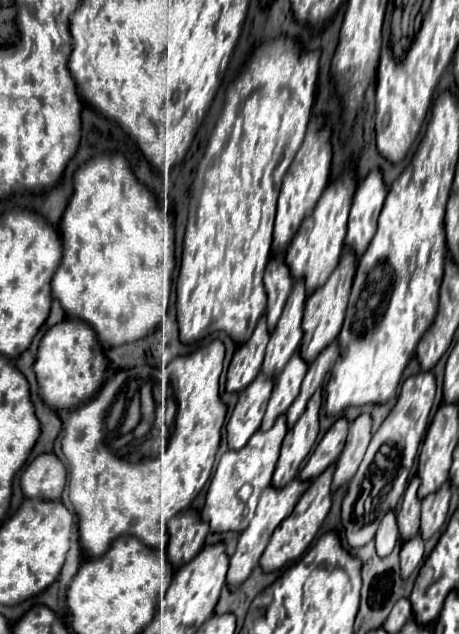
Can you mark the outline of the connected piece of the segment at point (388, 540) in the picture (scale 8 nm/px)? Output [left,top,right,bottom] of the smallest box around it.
[375,510,399,556]

